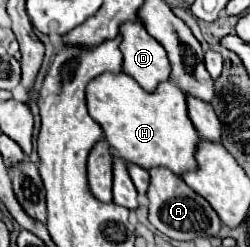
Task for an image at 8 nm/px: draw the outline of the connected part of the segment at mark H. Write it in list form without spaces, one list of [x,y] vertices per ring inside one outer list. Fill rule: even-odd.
[[[105,72],[87,86],[87,108],[91,118],[103,128],[103,134],[119,158],[145,170],[165,166],[175,174],[195,170],[195,150],[199,134],[187,116],[183,92],[169,80],[161,82],[155,92],[145,92],[125,72]]]

